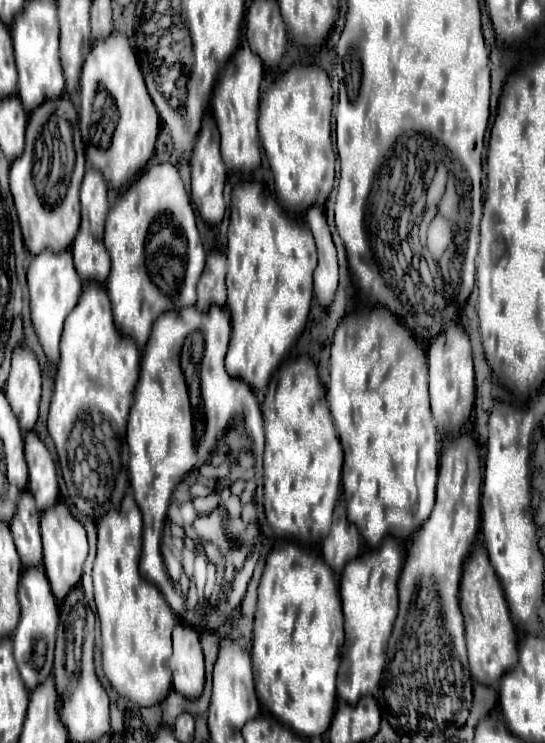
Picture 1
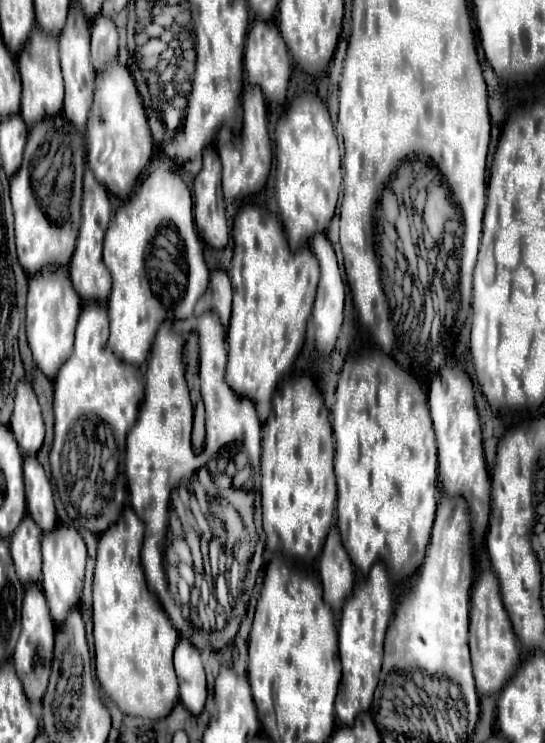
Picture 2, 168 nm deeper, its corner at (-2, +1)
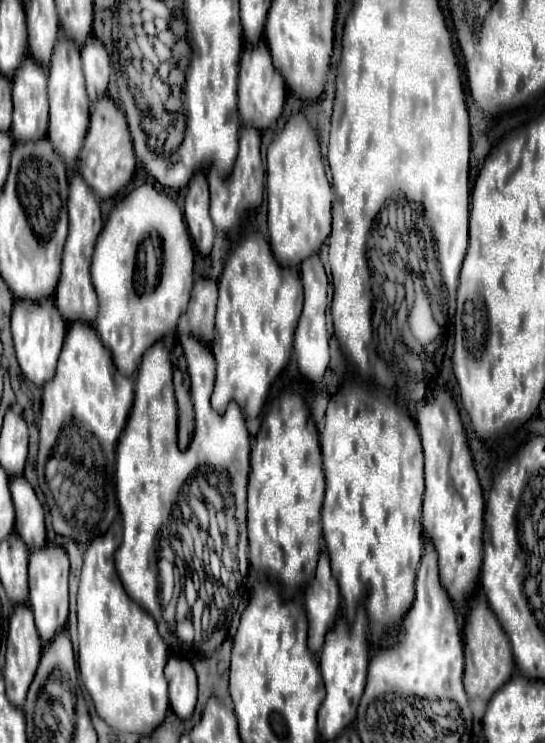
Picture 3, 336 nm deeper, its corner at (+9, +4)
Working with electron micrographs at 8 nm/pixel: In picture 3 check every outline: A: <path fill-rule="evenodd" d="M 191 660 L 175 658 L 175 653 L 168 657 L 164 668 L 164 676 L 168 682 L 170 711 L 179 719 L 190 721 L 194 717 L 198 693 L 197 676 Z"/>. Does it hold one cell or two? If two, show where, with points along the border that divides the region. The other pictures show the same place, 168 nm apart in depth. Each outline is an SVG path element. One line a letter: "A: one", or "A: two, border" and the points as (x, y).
A: one

